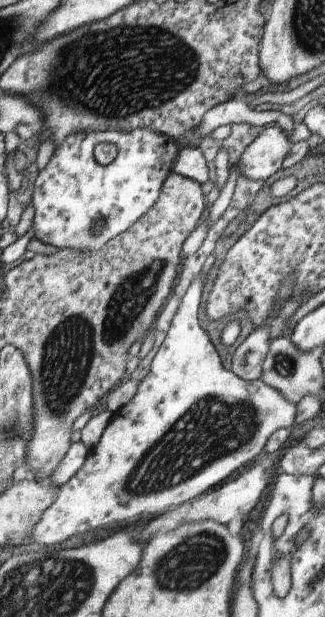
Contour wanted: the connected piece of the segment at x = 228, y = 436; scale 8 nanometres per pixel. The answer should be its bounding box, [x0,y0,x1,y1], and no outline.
[28,272,296,545]

